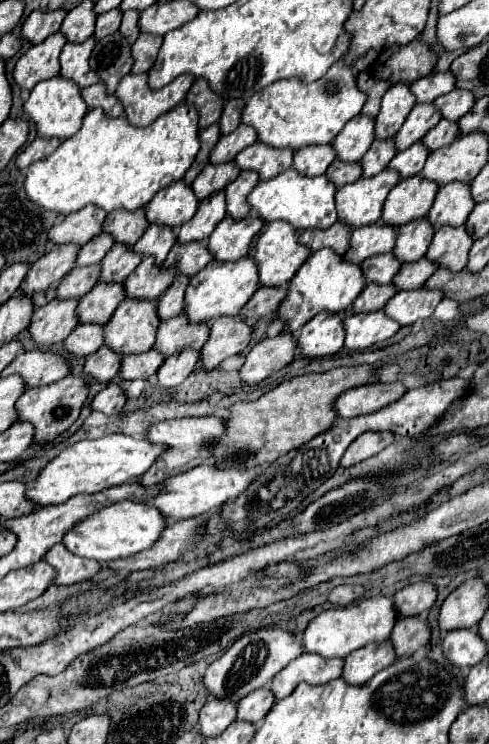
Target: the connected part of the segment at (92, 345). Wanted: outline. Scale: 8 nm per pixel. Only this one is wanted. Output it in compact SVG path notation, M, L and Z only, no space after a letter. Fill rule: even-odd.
M81 323L73 329L71 337L65 339L65 349L73 355L85 357L95 353L103 345L103 325L99 323Z

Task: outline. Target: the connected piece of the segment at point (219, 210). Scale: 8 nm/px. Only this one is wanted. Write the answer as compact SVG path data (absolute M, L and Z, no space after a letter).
M225 191L213 193L211 197L205 197L193 215L181 229L177 243L189 243L189 241L205 241L213 229L219 225L219 221L227 215L225 213Z

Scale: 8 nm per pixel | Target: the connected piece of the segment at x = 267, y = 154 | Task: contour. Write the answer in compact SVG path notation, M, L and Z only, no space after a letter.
M255 141L247 149L243 149L235 157L235 161L237 161L237 165L243 171L253 169L265 181L265 179L277 177L279 173L283 173L285 169L289 169L293 165L293 149L289 149L289 147L275 149L271 145L265 145L261 141Z

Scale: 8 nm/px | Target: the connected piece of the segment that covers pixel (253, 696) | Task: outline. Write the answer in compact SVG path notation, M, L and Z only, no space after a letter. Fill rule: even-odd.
M265 685L253 693L249 693L247 697L243 697L239 701L239 713L237 713L237 719L241 721L249 721L249 723L259 723L267 713L269 709L273 707L275 703L275 695L273 691Z

